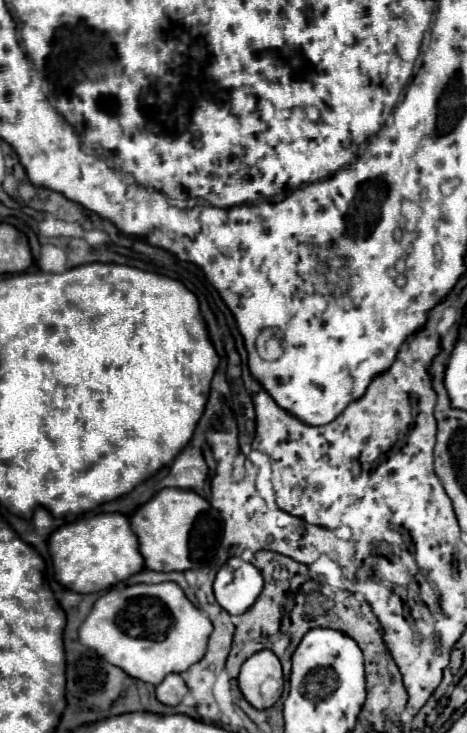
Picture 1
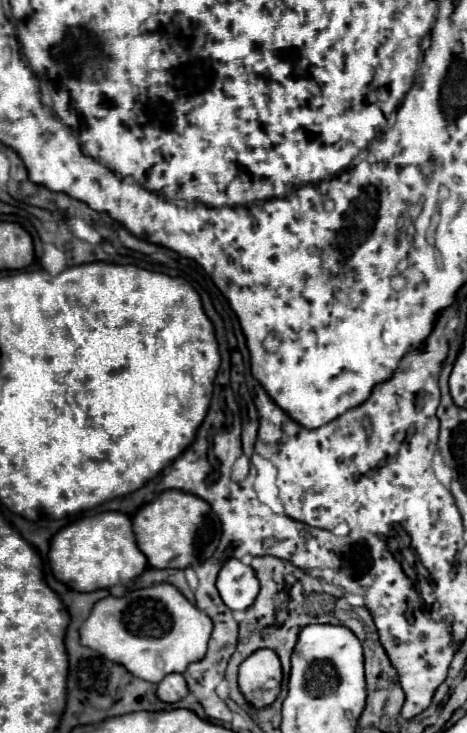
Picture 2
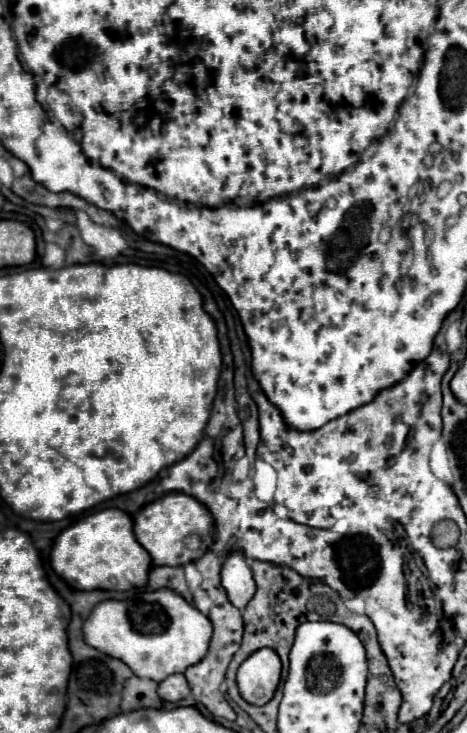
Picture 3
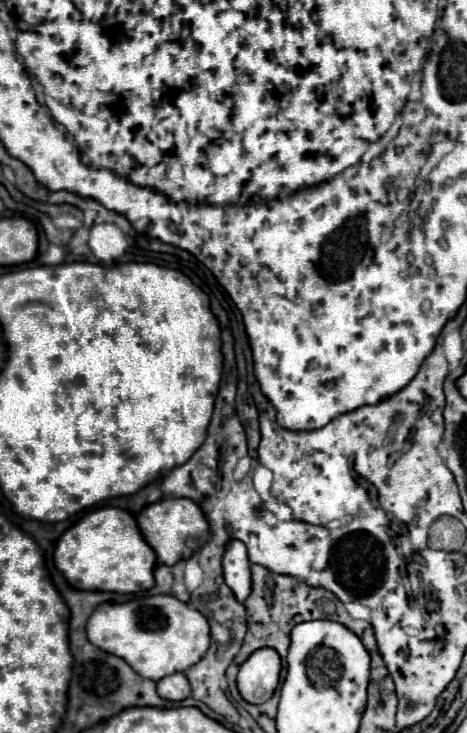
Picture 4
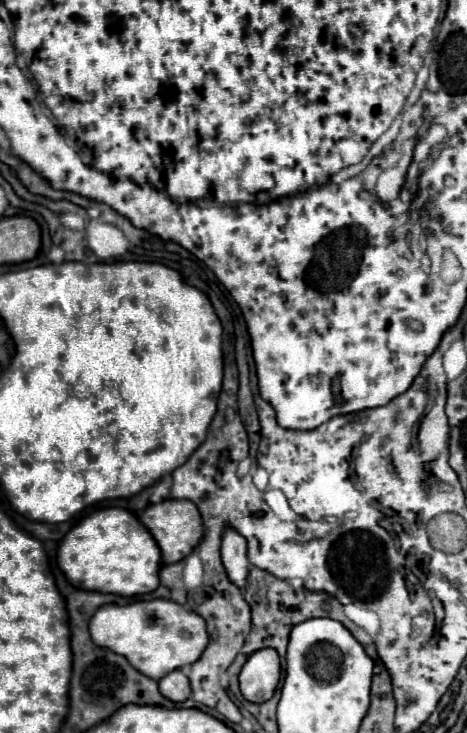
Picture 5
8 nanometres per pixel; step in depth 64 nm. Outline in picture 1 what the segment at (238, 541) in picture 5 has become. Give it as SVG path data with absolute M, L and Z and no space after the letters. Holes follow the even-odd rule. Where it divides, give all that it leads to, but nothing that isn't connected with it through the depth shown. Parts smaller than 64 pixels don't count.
M230 558L214 580L214 594L218 604L228 614L244 614L260 596L264 580L260 570L240 558Z

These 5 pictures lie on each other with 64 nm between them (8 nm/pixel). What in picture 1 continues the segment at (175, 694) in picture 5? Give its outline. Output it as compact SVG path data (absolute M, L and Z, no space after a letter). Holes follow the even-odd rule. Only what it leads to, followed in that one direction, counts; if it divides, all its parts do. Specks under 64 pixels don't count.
M168 674L156 686L156 698L162 704L168 704L168 706L178 706L182 702L182 698L184 698L186 692L188 692L188 688L186 688L186 682L182 680L180 674Z

